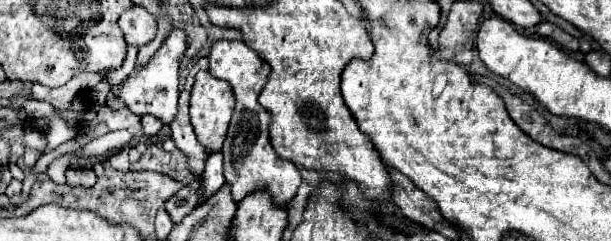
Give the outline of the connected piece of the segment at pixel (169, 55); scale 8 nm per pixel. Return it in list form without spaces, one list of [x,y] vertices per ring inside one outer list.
[[[174,28],[170,36],[164,40],[164,44],[158,48],[158,52],[148,60],[146,66],[134,68],[120,84],[112,86],[112,94],[124,102],[126,108],[130,108],[136,116],[158,116],[164,124],[168,124],[174,118],[174,112],[178,112],[178,70],[180,60],[184,58],[188,48],[188,36],[182,28]]]

